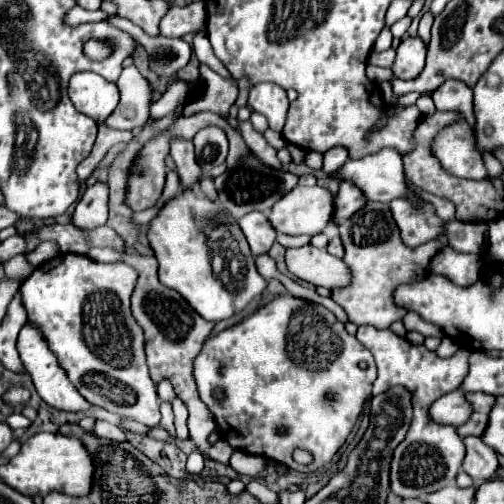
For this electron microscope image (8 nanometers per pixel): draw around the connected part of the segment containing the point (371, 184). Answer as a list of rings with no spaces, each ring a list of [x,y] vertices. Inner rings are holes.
[[[382,149],[376,155],[368,155],[364,159],[348,159],[340,169],[332,173],[338,181],[352,181],[356,187],[364,191],[368,201],[388,203],[398,197],[406,197],[410,201],[420,201],[410,193],[402,175],[402,159],[396,149]]]

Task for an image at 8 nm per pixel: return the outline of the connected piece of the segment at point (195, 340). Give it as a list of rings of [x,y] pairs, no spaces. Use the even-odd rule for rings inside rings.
[[[122,253],[118,255],[118,261],[128,263],[130,267],[134,267],[138,271],[138,281],[136,287],[132,291],[132,315],[136,319],[136,323],[142,327],[144,331],[144,351],[146,351],[146,365],[150,369],[150,377],[154,383],[160,383],[162,379],[168,379],[176,391],[176,397],[182,399],[188,407],[188,429],[190,429],[190,439],[194,441],[194,445],[210,455],[214,461],[218,463],[228,463],[230,455],[232,455],[232,447],[228,443],[216,443],[210,445],[208,443],[208,435],[216,429],[216,423],[210,415],[210,411],[204,407],[204,403],[198,397],[198,389],[192,377],[192,361],[198,355],[198,351],[202,349],[204,341],[208,339],[208,335],[212,333],[216,323],[208,323],[206,319],[202,319],[196,311],[192,311],[192,307],[180,297],[180,293],[176,293],[174,289],[164,287],[158,281],[158,261],[152,255],[138,255],[138,253]]]

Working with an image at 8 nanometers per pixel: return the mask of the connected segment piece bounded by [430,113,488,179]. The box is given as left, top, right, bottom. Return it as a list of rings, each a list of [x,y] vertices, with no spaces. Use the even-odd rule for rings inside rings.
[[[458,113],[458,121],[444,127],[444,131],[440,131],[432,141],[430,149],[446,173],[464,179],[486,179],[488,171],[480,159],[480,153],[474,149],[472,139],[472,129],[466,117]]]

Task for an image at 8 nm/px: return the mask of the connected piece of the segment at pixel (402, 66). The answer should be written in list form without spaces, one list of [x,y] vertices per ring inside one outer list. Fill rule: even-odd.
[[[418,35],[406,37],[398,45],[396,51],[398,51],[398,55],[396,55],[396,61],[392,65],[394,75],[398,79],[412,79],[412,77],[420,75],[420,71],[424,69],[424,61],[426,61],[424,41]]]

